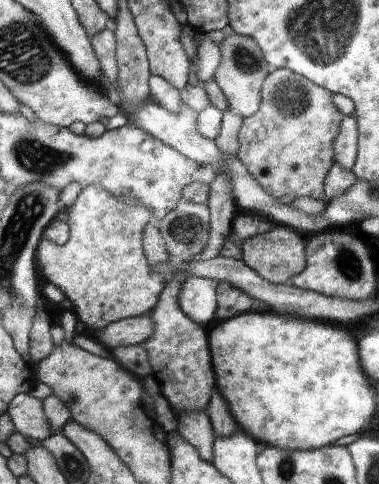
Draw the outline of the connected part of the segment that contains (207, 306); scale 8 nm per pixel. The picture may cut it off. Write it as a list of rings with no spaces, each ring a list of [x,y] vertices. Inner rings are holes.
[[[192,276],[184,282],[184,286],[180,290],[178,304],[180,304],[182,312],[198,326],[206,327],[215,319],[216,286],[218,286],[218,282],[212,278]]]

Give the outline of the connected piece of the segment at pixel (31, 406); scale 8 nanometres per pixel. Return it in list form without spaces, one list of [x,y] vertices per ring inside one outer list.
[[[20,393],[12,399],[7,412],[14,422],[15,431],[27,439],[41,441],[52,436],[40,398],[34,398],[29,393]]]

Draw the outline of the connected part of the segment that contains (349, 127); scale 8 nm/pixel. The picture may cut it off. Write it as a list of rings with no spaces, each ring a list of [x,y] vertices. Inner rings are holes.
[[[354,115],[343,117],[338,136],[334,143],[335,162],[344,168],[354,166],[358,152],[357,120]]]

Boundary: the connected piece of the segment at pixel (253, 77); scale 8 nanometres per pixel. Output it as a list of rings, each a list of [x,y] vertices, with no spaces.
[[[229,25],[223,31],[223,40],[217,44],[220,49],[220,66],[216,68],[213,78],[222,89],[229,109],[246,119],[260,108],[261,86],[272,68],[264,60],[264,54],[256,40],[234,32]]]

